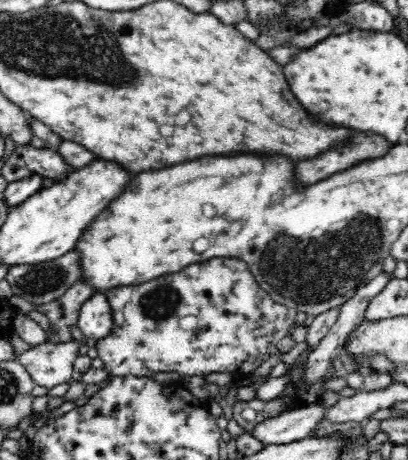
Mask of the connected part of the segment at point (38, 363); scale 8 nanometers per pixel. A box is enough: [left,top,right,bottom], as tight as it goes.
[16,339,79,390]

